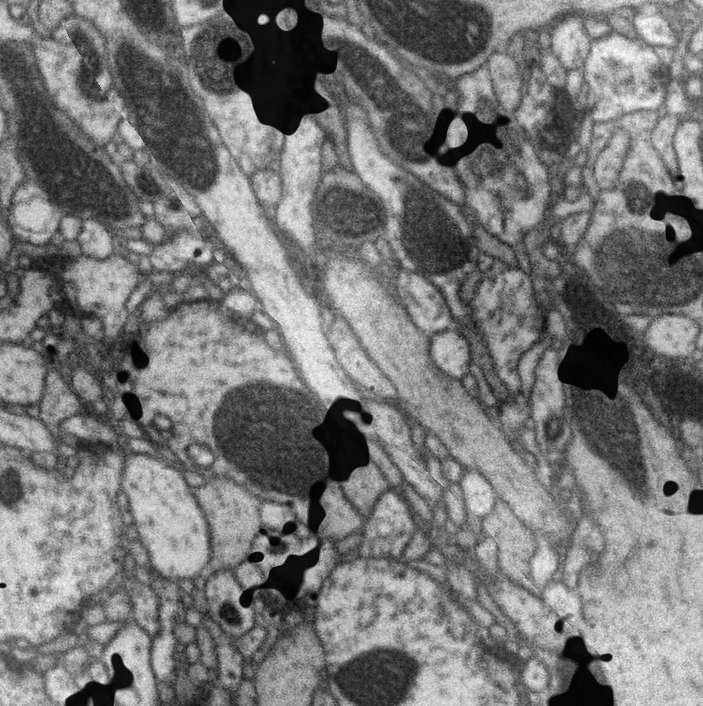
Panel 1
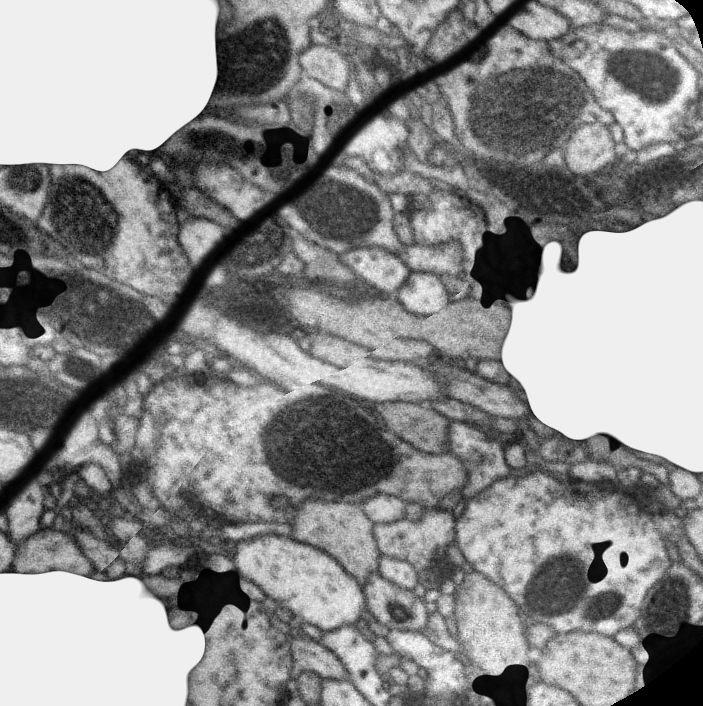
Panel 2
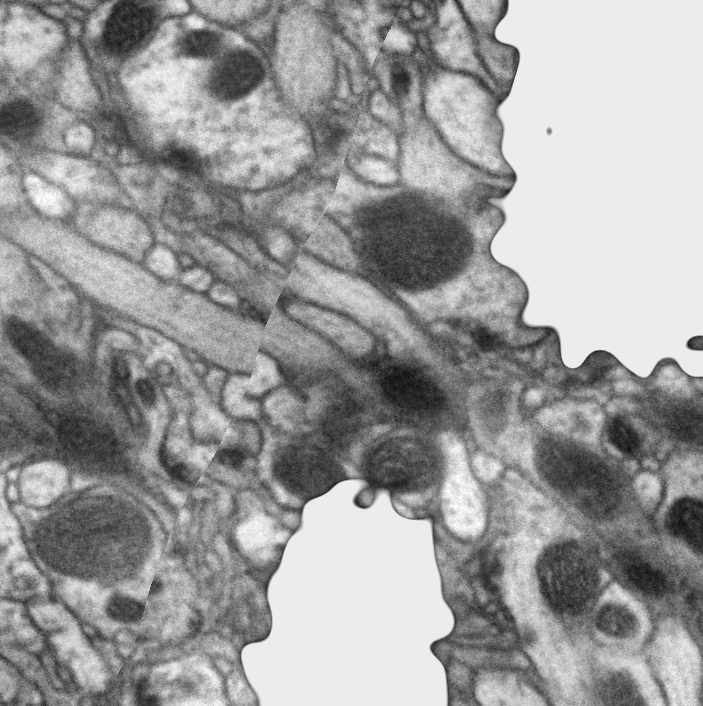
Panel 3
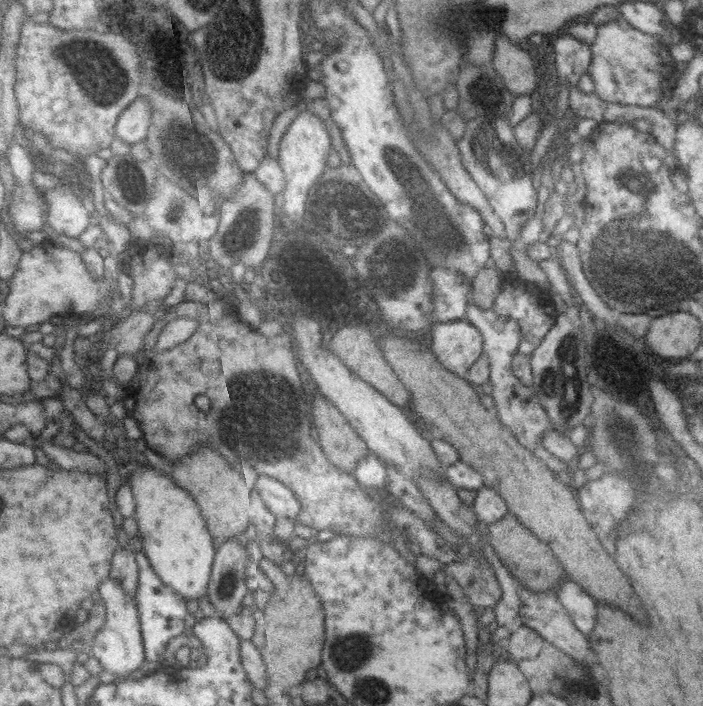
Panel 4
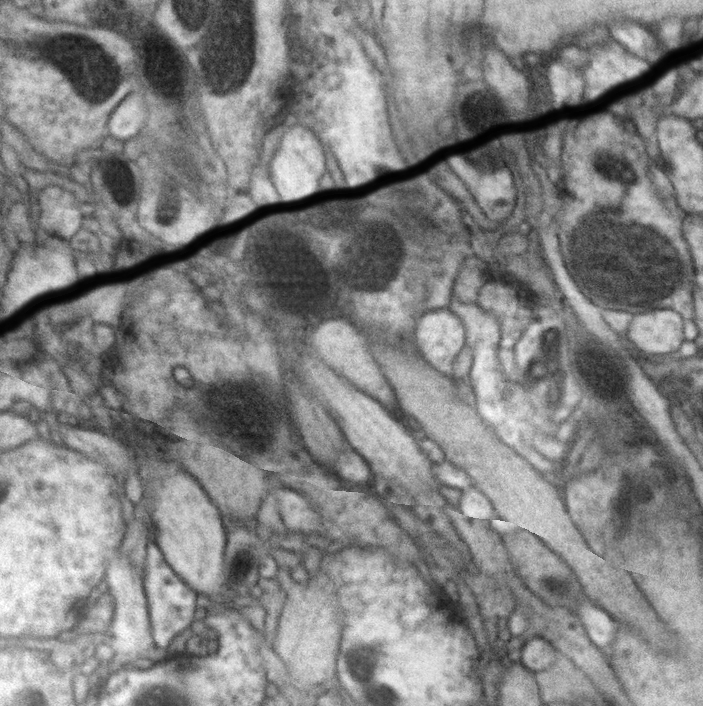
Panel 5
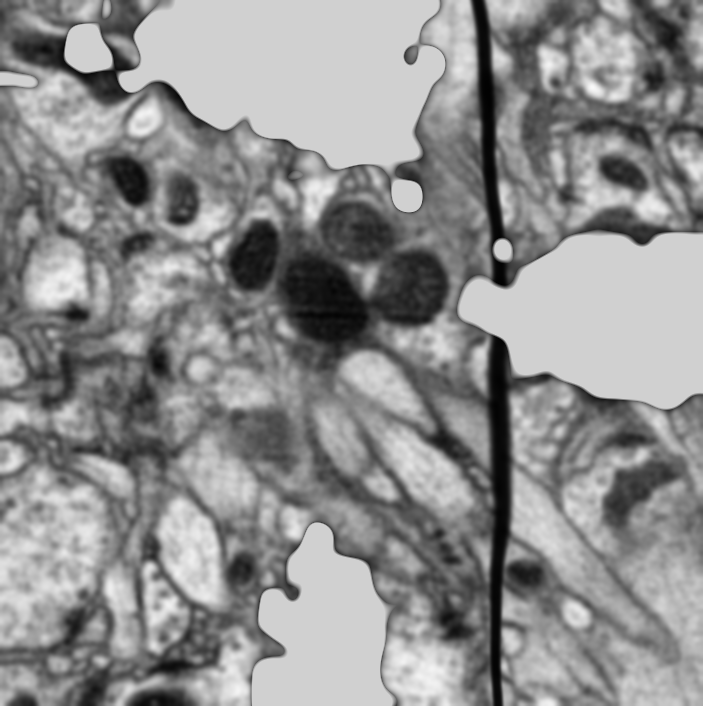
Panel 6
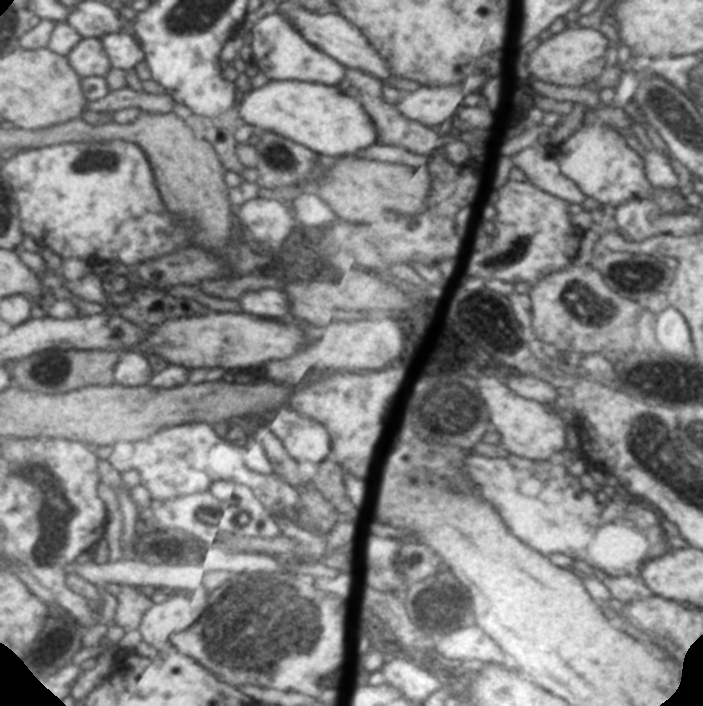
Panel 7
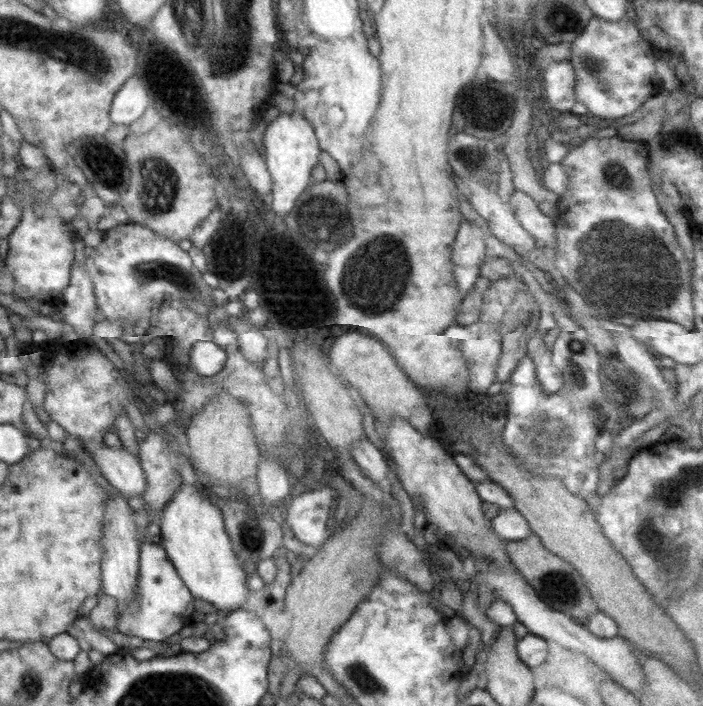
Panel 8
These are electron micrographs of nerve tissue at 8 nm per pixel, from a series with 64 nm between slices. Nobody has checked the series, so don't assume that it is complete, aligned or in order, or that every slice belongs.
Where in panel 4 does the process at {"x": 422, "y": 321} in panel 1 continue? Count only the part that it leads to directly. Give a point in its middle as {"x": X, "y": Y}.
{"x": 451, "y": 294}

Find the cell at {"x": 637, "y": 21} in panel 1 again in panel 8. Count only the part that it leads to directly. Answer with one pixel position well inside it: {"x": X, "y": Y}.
{"x": 605, "y": 2}

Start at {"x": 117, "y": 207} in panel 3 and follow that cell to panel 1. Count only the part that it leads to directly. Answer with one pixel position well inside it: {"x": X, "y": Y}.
{"x": 507, "y": 540}

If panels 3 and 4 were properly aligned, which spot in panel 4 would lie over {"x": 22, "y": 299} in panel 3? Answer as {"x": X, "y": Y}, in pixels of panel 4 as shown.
{"x": 632, "y": 515}

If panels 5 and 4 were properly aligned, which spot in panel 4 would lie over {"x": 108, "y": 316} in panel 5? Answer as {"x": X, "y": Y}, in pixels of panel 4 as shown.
{"x": 132, "y": 349}

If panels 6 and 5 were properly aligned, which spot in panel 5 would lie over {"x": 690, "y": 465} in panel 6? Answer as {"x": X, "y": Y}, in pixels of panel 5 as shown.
{"x": 692, "y": 465}

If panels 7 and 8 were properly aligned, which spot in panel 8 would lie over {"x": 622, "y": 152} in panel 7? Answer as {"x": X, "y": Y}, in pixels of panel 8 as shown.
{"x": 17, "y": 253}

